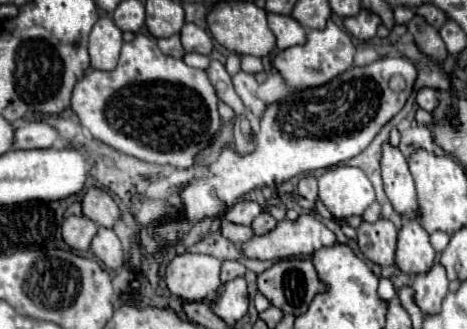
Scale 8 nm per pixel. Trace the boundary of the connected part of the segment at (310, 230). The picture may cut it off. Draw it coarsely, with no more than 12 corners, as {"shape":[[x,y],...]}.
{"shape":[[303,214],[243,242],[253,260],[311,256],[337,244],[319,218]]}

